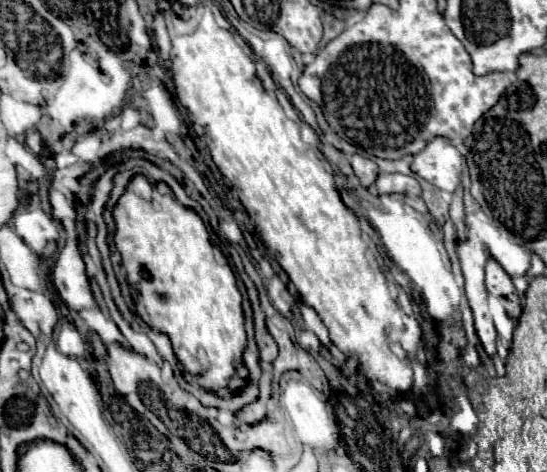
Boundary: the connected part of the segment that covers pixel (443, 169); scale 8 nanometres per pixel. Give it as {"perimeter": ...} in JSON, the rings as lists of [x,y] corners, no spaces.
{"perimeter":[[[435,137],[421,153],[413,155],[411,171],[427,183],[453,193],[459,185],[461,163],[463,157],[451,143],[443,137]]]}

